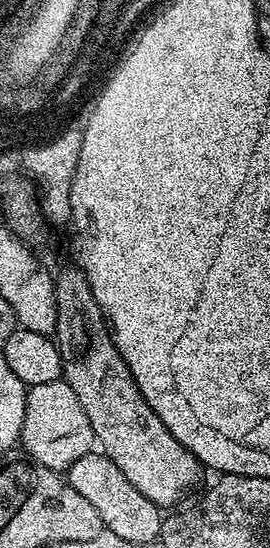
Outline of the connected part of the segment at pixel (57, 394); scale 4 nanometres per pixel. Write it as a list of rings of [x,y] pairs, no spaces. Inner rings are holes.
[[[65,380],[52,384],[36,384],[27,389],[20,446],[27,450],[25,453],[37,465],[65,472],[73,462],[80,460],[80,456],[91,453],[95,442],[92,426],[80,406],[80,401]]]

